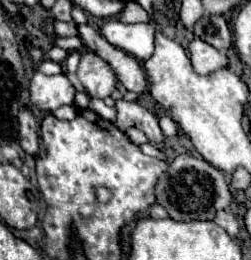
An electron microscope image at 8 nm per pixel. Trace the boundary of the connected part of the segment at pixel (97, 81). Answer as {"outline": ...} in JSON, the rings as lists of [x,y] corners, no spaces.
{"outline":[[[83,52],[77,68],[77,78],[87,92],[97,98],[107,98],[115,90],[115,72],[111,66],[93,52]]]}

